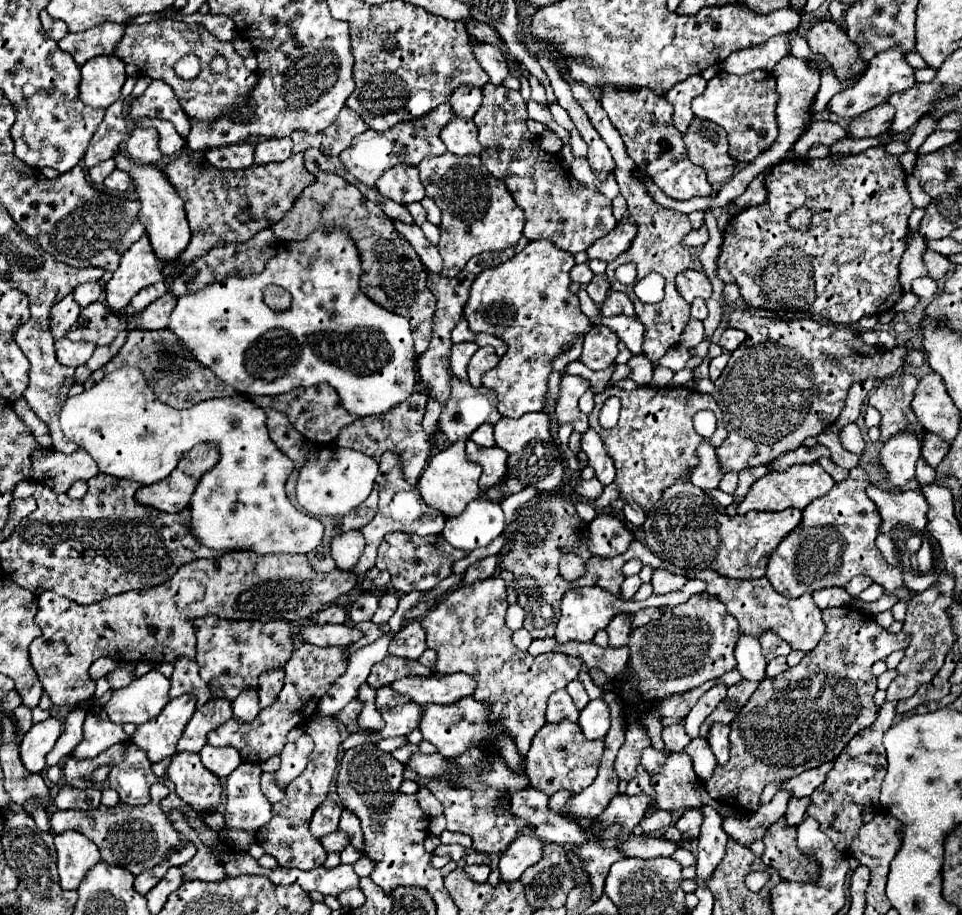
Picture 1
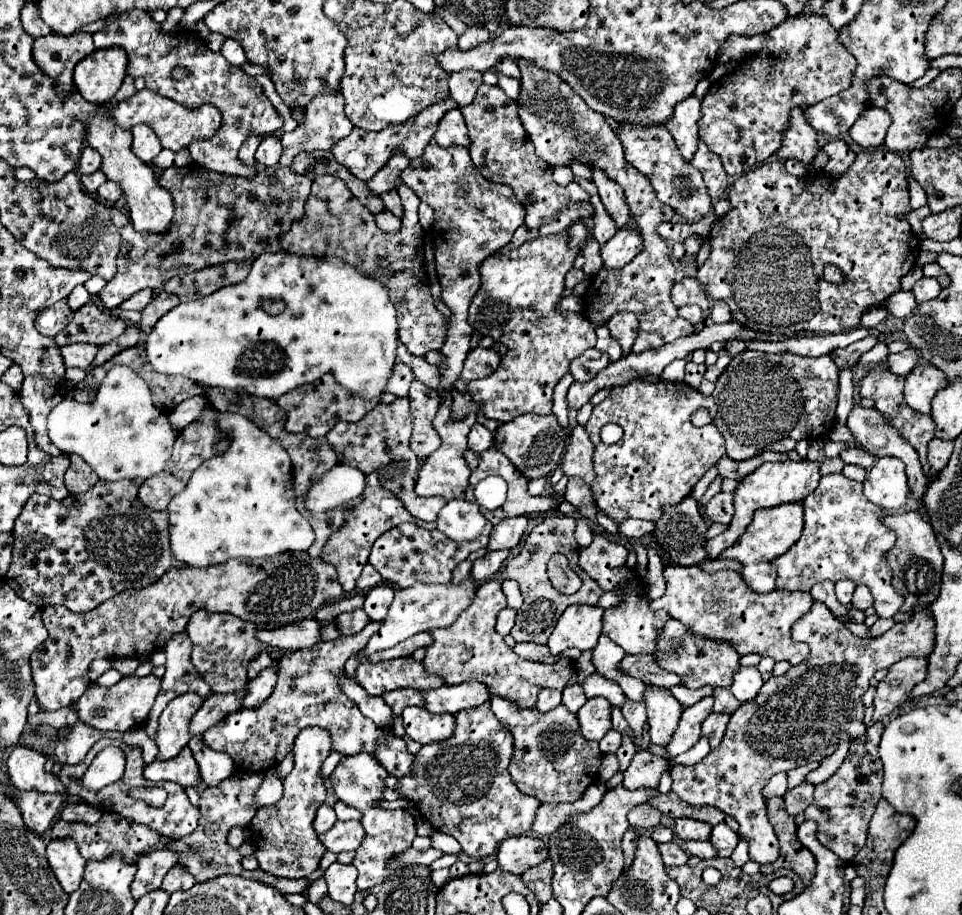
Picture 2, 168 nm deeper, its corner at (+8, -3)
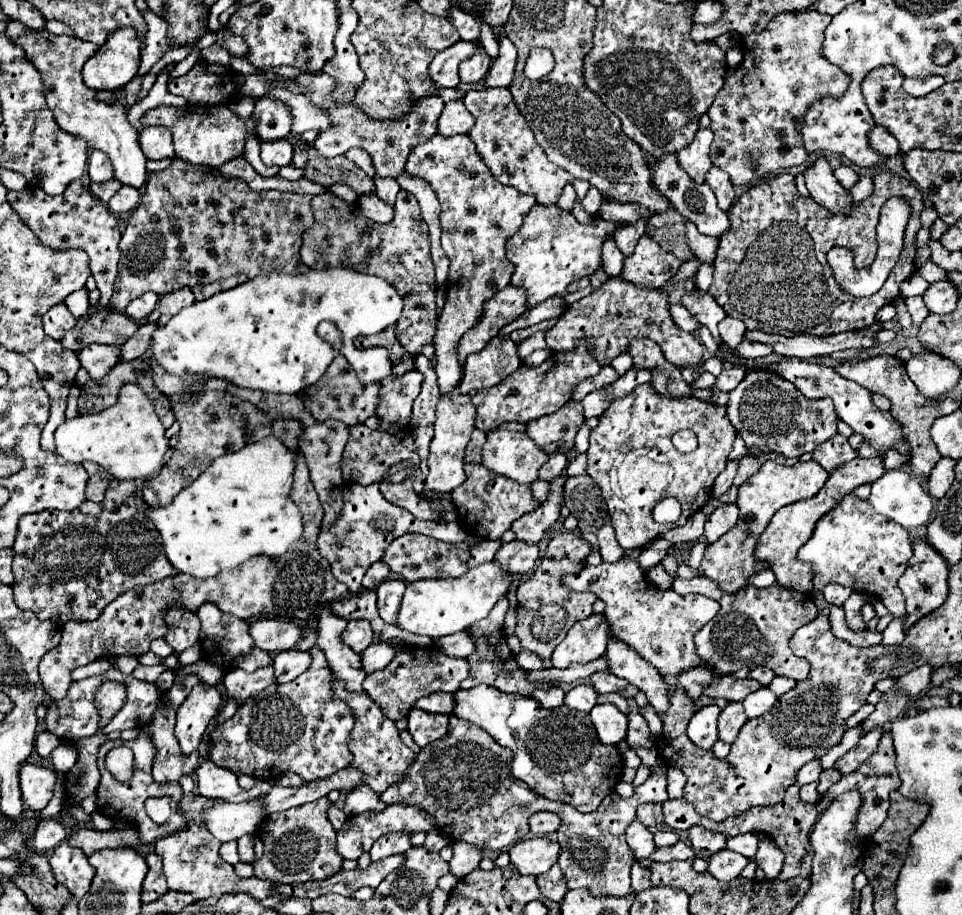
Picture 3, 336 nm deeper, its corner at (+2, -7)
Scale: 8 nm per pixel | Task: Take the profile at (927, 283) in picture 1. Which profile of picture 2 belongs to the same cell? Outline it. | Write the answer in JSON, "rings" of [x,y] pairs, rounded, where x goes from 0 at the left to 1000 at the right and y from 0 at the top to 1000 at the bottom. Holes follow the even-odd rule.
{"rings":[[[956,304],[956,306],[950,310],[948,321],[950,321],[952,330],[958,332],[958,330],[963,330],[963,328],[973,326],[973,323],[977,321],[977,317],[979,317],[979,315],[977,315],[977,310],[975,310],[973,304]]]}

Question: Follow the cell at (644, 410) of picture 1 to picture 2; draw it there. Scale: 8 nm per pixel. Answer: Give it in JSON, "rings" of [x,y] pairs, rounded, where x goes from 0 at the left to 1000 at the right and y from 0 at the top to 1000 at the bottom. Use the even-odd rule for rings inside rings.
{"rings":[[[655,417],[651,422],[636,424],[634,433],[617,444],[615,455],[609,463],[613,481],[620,487],[617,494],[617,516],[620,522],[615,527],[615,538],[622,553],[644,573],[651,566],[667,566],[682,568],[688,562],[688,553],[705,551],[711,542],[719,538],[723,527],[753,498],[753,479],[742,463],[734,463],[723,468],[717,457],[723,448],[734,446],[738,455],[744,455],[744,439],[740,433],[732,433],[726,426],[713,422],[711,417]],[[632,461],[640,461],[647,466],[649,477],[636,487],[624,483],[624,468]]]}

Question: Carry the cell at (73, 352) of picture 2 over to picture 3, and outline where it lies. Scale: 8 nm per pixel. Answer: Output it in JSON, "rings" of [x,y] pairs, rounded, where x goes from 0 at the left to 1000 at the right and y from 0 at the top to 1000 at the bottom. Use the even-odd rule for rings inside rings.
{"rings":[[[94,376],[81,385],[81,391],[83,391],[83,398],[91,404],[94,413],[106,415],[125,396],[125,380],[108,378],[108,376]]]}

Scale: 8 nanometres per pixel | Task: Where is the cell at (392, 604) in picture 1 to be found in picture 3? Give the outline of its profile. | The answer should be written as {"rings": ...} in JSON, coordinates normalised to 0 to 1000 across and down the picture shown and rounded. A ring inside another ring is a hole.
{"rings":[[[401,634],[393,640],[393,669],[401,682],[410,682],[422,638],[418,634]]]}

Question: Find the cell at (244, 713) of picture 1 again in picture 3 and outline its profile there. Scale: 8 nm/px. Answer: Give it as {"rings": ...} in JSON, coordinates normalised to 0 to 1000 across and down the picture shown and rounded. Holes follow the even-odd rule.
{"rings":[[[297,710],[285,719],[285,730],[287,730],[287,748],[301,745],[310,741],[314,734],[322,730],[324,717],[322,713],[312,713],[312,710]]]}

